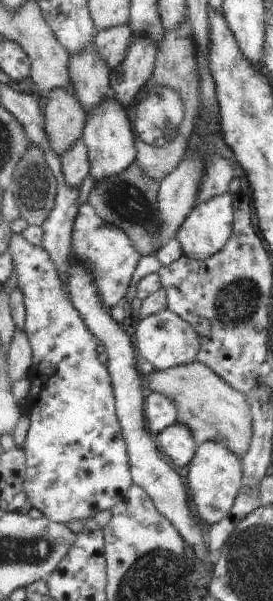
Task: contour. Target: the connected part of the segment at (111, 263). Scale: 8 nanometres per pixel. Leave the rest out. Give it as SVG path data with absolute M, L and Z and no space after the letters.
M86 204L80 209L72 249L77 264L87 267L94 275L99 294L109 310L127 297L127 291L131 289L131 281L143 255L131 237L121 227L105 220L92 204Z

